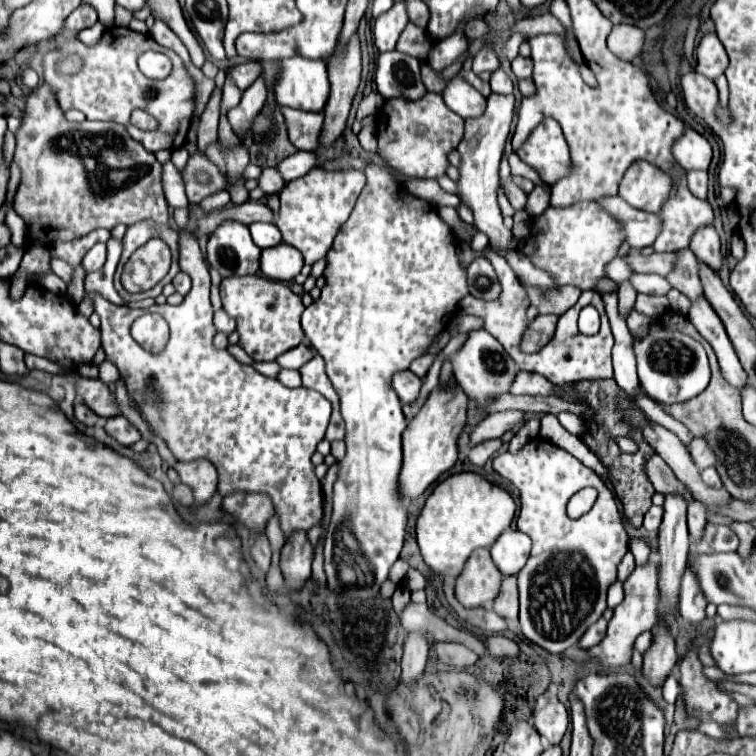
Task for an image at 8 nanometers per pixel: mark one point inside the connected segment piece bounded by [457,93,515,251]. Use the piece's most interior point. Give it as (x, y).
(481, 148)

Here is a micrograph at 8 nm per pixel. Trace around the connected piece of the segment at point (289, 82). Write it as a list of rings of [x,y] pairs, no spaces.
[[[301,55],[281,59],[281,73],[273,91],[279,105],[321,111],[329,97],[327,63],[323,59],[305,59]]]

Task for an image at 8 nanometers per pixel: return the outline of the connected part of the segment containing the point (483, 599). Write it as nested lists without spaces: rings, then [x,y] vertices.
[[[475,549],[457,577],[455,597],[465,607],[485,607],[497,597],[501,579],[503,575],[495,567],[489,549]]]

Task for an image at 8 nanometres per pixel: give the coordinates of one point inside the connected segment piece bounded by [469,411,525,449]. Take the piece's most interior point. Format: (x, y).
(493, 426)

